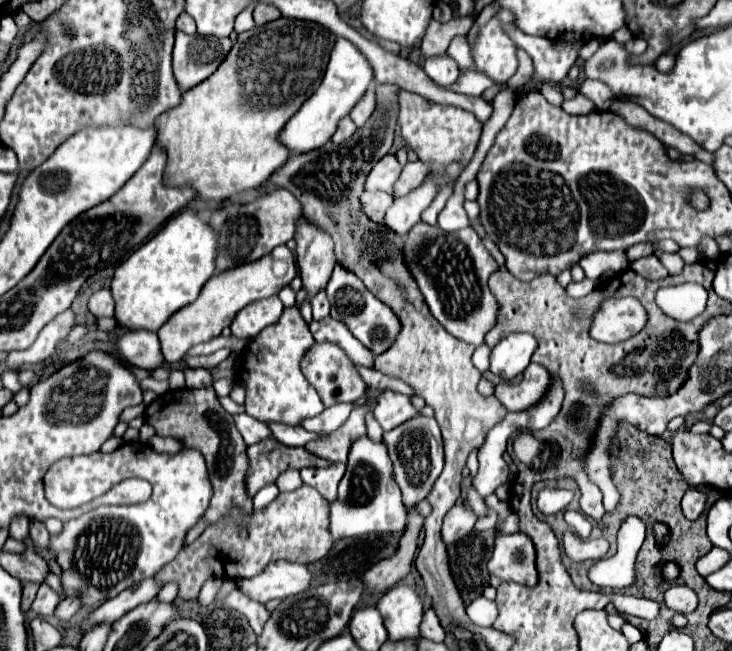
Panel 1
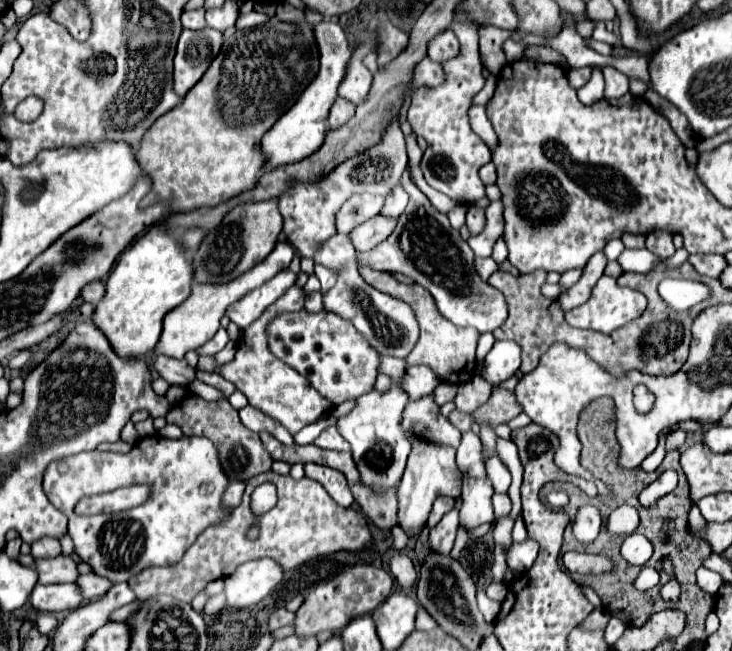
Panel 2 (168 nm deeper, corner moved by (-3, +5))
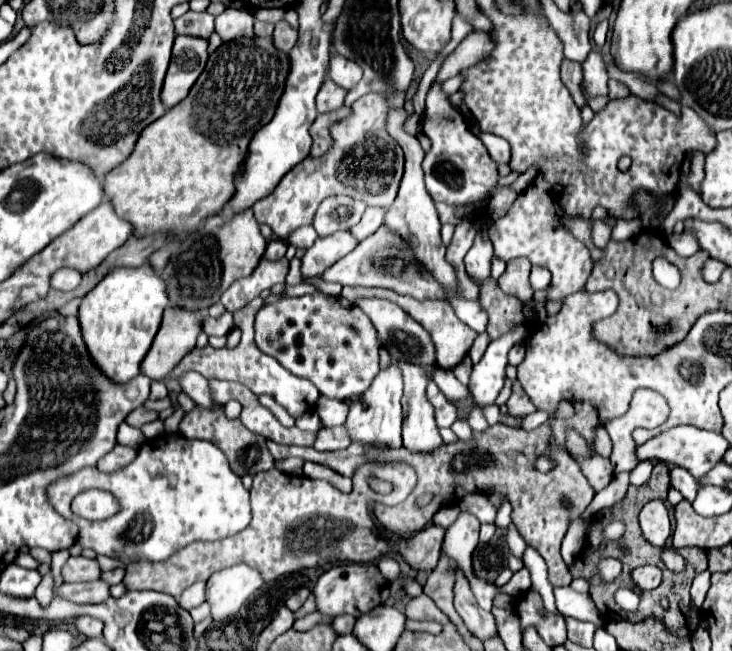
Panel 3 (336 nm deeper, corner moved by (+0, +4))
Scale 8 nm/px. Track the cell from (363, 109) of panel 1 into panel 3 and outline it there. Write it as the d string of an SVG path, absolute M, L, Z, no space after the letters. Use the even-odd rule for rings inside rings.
M332 54L328 62L328 76L342 88L350 90L362 78L362 68L344 56Z

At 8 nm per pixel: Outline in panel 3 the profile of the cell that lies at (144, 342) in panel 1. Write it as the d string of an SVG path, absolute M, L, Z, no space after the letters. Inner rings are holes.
M186 372L180 376L180 386L182 390L198 404L204 408L214 408L216 402L212 400L212 392L208 388L208 380L196 372Z

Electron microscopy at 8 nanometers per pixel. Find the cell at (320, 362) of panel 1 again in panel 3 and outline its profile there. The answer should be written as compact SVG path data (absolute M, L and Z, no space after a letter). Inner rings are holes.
M324 292L266 304L256 316L256 344L292 374L308 378L320 394L336 400L362 396L380 370L380 344L368 316L346 298Z

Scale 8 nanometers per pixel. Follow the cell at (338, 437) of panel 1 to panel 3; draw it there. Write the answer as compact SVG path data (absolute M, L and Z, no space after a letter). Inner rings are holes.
M344 426L338 428L324 428L314 444L316 450L344 450L352 444L352 440L348 440L348 432L344 432Z

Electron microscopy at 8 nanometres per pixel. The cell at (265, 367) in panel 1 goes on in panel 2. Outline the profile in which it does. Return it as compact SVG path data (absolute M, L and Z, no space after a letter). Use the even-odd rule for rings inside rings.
M293 285L251 327L247 327L243 331L237 353L231 363L217 367L213 357L199 357L199 363L197 363L199 369L215 371L215 373L223 375L227 381L231 381L249 399L249 403L255 409L259 409L265 415L269 415L271 419L279 421L283 427L287 427L287 431L291 435L301 431L305 425L317 421L331 409L331 403L325 397L321 397L303 375L299 375L293 367L289 367L287 363L283 363L275 355L271 355L271 349L267 347L267 325L271 323L271 319L275 319L281 313L299 311L299 309L303 309L303 289Z

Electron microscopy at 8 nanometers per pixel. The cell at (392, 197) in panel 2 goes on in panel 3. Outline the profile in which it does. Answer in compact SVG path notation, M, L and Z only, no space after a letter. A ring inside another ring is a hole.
M368 208L362 216L362 220L350 228L352 236L360 242L364 240L366 236L374 234L378 230L378 226L384 222L384 216L386 216L386 208Z

